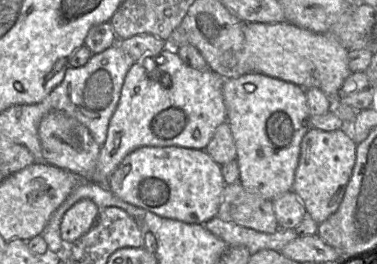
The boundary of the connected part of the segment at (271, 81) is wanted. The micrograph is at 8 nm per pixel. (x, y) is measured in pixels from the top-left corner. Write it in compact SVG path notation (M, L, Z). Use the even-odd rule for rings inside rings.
M249 72L236 78L225 78L222 93L227 122L237 150L238 181L248 192L269 200L292 190L299 161L301 140L311 127L309 124L311 114L307 105L306 90L275 77L259 72Z

